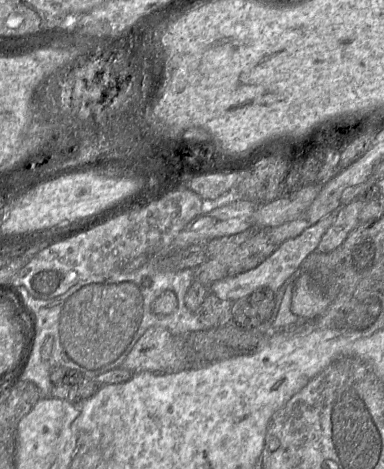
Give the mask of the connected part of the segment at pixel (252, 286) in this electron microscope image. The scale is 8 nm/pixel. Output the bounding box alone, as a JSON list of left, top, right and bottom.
[207,211,337,302]

